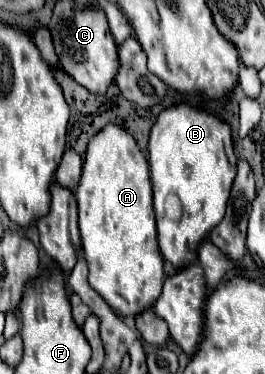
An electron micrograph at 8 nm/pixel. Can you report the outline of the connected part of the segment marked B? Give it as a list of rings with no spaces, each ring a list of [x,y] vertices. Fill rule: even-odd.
[[[177,104],[167,108],[159,114],[157,122],[149,134],[149,170],[151,170],[151,184],[153,184],[153,206],[155,206],[155,220],[157,220],[157,242],[161,256],[171,262],[175,268],[185,268],[197,260],[197,244],[221,222],[225,214],[225,206],[229,200],[229,190],[233,186],[233,178],[237,172],[235,154],[231,148],[231,128],[221,122],[217,116],[195,110],[187,104]],[[167,194],[176,203],[183,206],[183,216],[179,222],[173,222],[165,216],[165,198]]]

